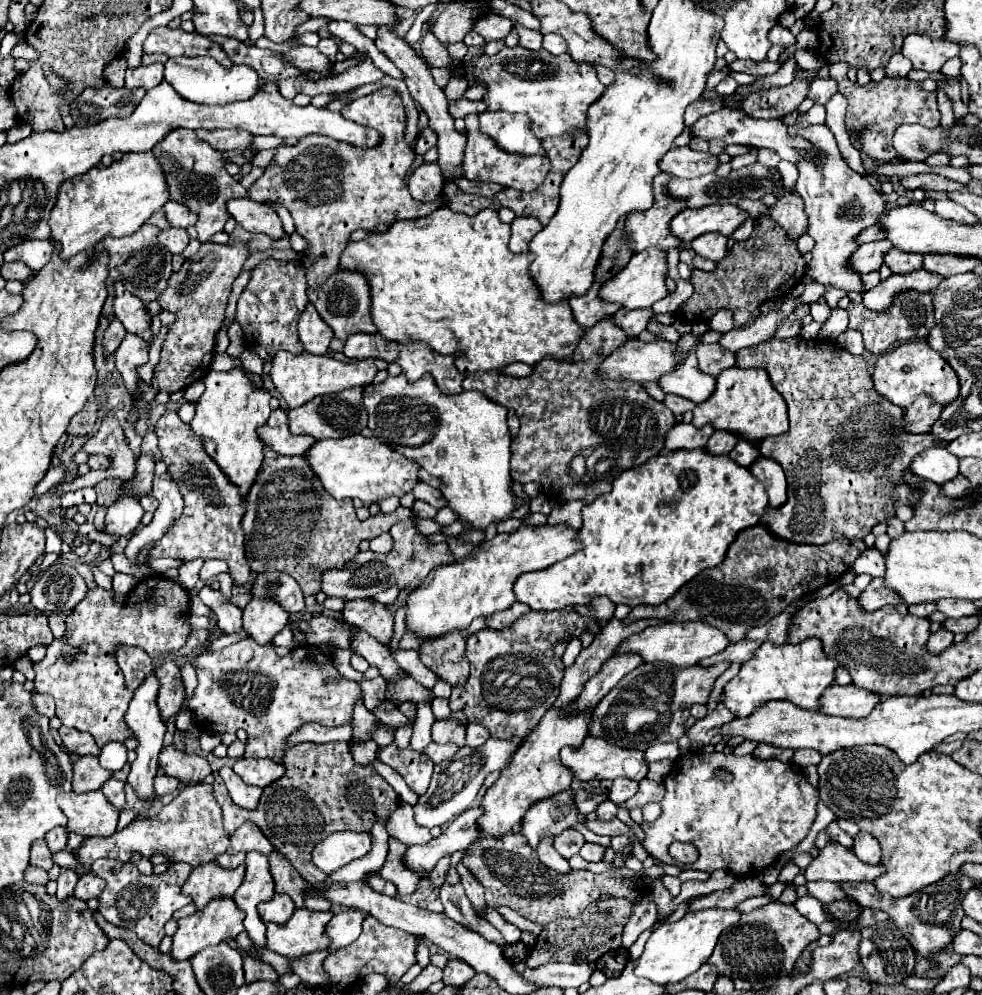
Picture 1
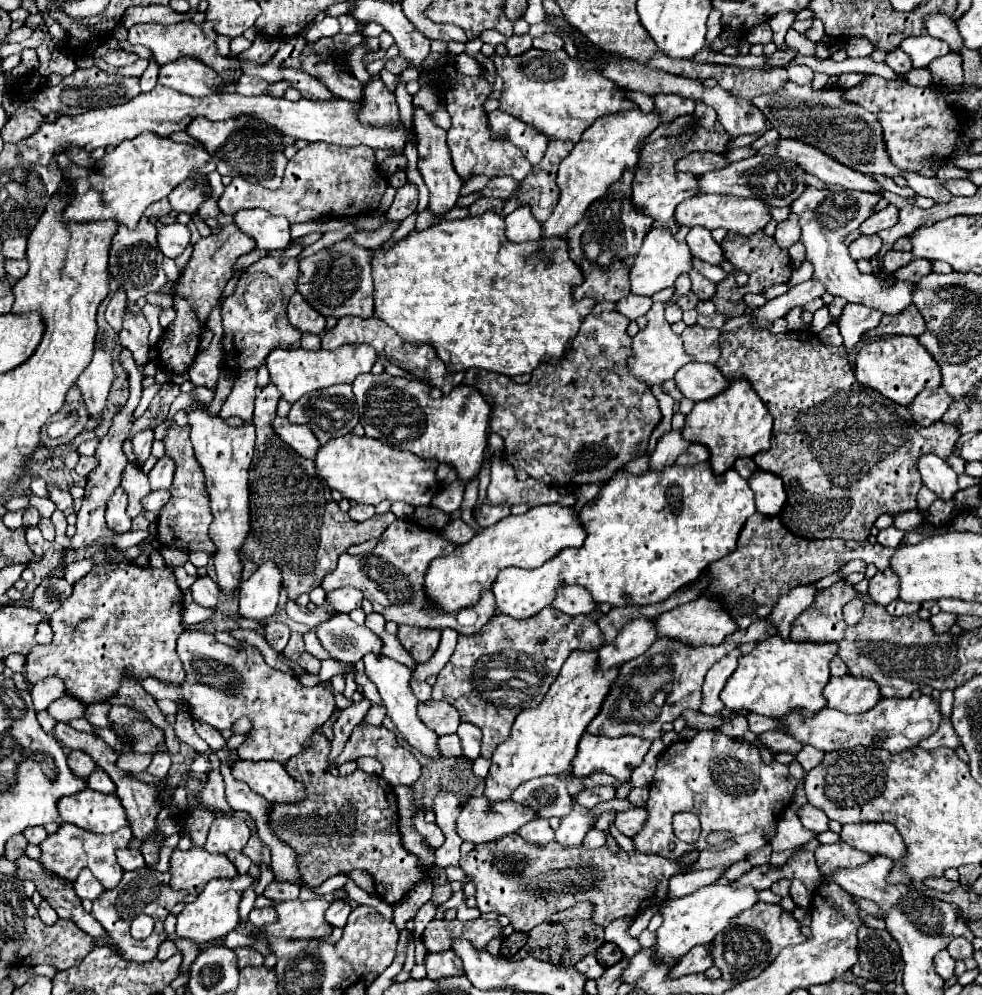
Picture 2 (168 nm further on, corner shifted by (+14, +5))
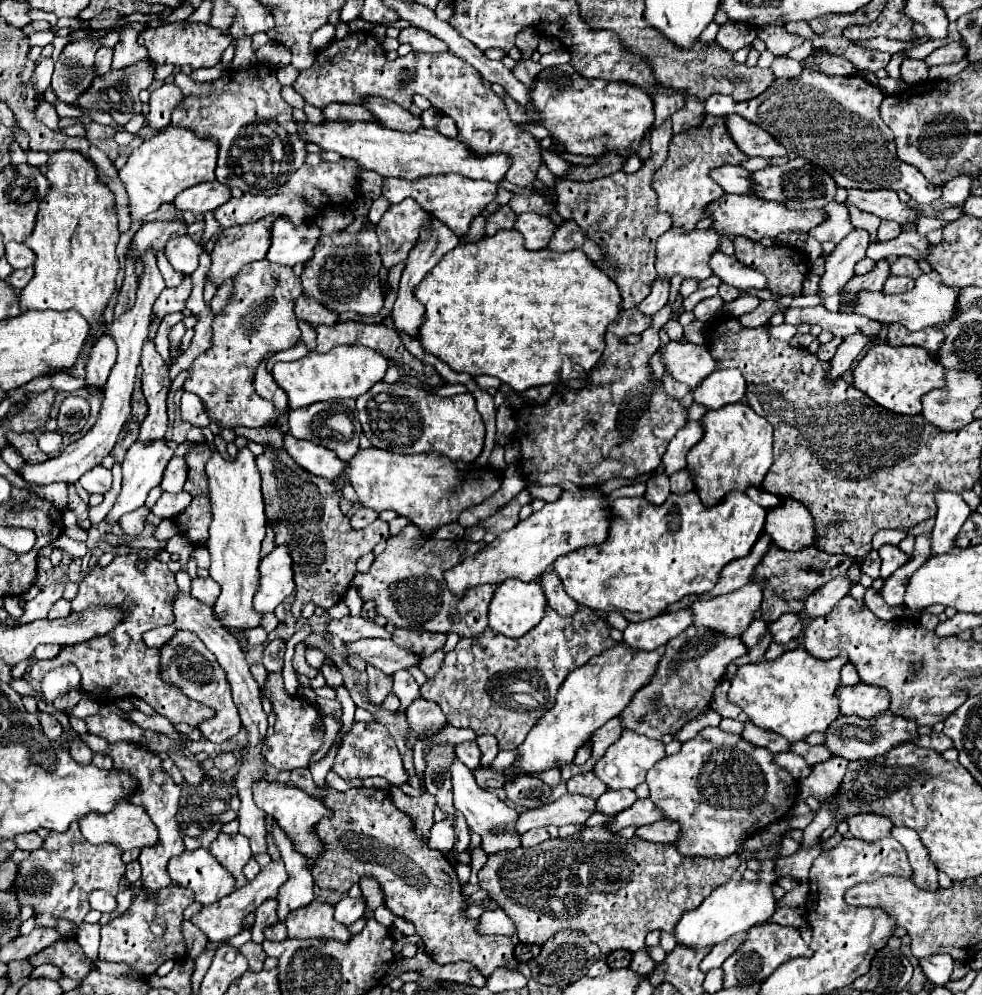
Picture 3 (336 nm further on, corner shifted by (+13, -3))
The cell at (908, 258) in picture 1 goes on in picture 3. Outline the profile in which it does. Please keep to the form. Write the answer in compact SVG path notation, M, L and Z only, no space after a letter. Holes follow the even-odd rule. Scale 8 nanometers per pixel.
M897 258L897 262L891 264L891 274L895 276L909 276L909 278L919 278L921 270L913 258Z

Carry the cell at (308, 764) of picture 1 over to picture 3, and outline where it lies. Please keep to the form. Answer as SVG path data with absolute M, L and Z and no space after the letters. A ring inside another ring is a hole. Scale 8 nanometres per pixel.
M309 768L291 770L291 782L309 796L319 798L333 812L333 816L321 818L315 824L315 834L325 848L313 862L313 880L321 890L347 892L359 878L371 876L379 880L383 888L385 906L395 916L403 916L415 924L427 954L435 958L437 964L463 960L473 964L483 976L489 976L497 966L519 966L513 958L513 942L509 936L491 938L475 932L475 920L463 916L465 904L453 866L439 850L431 850L427 842L415 836L413 822L393 806L387 790L369 790L361 786L337 792L331 786L319 788Z

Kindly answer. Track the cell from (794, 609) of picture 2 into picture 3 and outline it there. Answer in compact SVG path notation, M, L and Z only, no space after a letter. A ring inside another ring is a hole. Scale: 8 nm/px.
M833 578L823 588L815 590L811 596L807 596L805 602L807 618L827 616L833 610L835 602L839 602L839 598L843 598L849 592L849 588L851 588L849 578Z

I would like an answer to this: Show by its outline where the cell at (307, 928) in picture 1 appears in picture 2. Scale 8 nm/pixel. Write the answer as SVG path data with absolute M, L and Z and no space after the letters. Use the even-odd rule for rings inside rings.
M324 898L280 902L276 906L278 922L266 926L264 934L276 938L326 938L332 934L332 926L324 918L328 906L330 902Z

